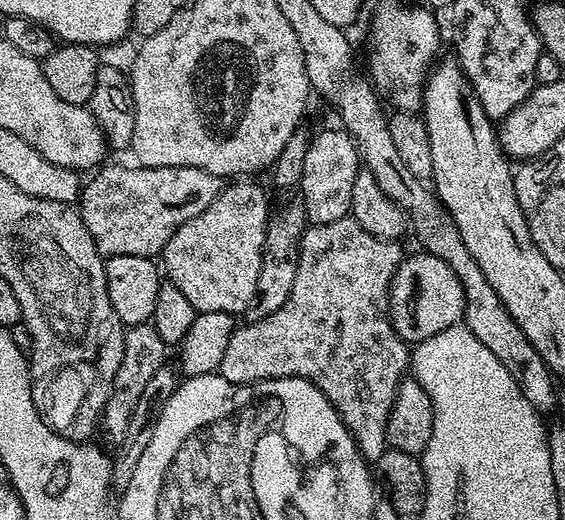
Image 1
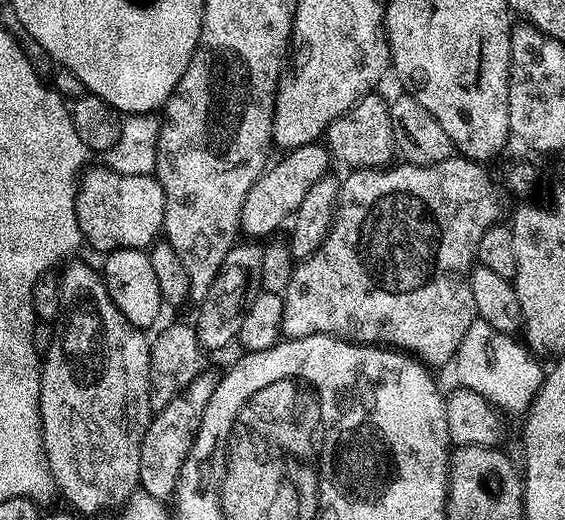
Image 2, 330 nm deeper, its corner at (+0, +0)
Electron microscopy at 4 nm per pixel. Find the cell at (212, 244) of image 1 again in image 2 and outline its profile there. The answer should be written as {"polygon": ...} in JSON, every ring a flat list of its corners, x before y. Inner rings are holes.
{"polygon":[[317,142,301,148,293,148,285,151,283,155,284,157,277,164,275,161,260,175,254,186,250,186,246,200,242,202,239,231,243,235,244,232,248,235,245,237,268,238,275,233,272,232,275,228,280,228,283,224,285,227,298,210,302,198,306,198,306,190,310,190,310,186,314,186,314,182,329,171,330,153,323,143]]}

